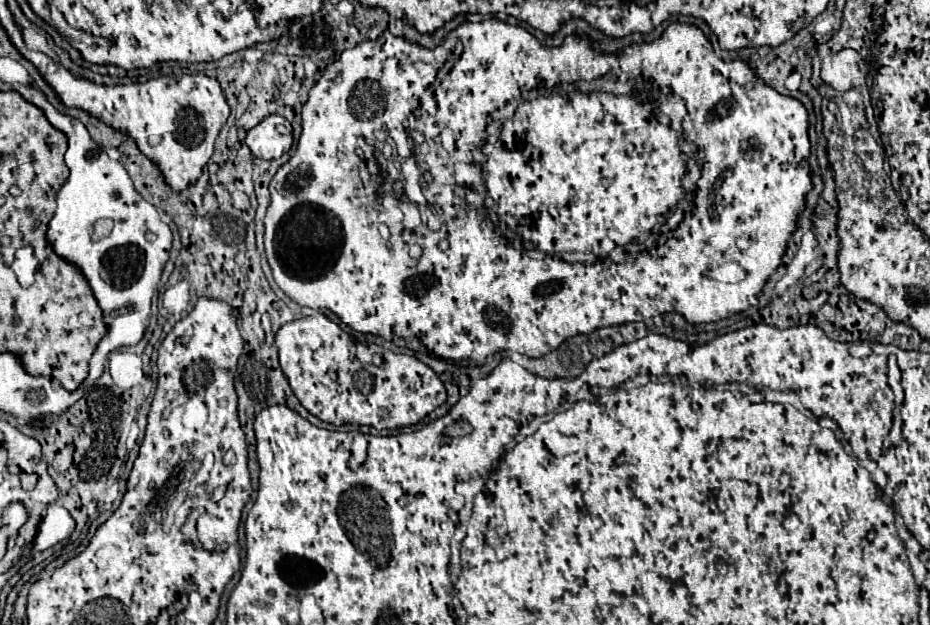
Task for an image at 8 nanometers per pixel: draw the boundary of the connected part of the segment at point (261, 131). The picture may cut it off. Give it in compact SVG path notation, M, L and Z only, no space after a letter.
M270 114L248 132L246 144L256 158L280 158L292 148L292 124L278 114Z

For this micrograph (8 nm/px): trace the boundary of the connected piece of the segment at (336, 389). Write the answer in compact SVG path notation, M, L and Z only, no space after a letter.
M324 314L286 322L276 334L276 346L280 352L280 368L300 404L310 414L330 424L362 424L374 426L376 430L402 428L420 422L446 402L446 388L430 366L414 356L396 354L376 344L360 344Z

